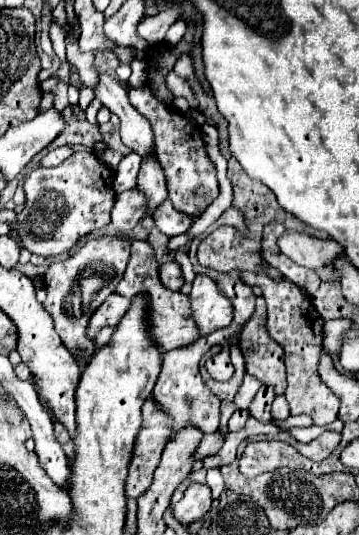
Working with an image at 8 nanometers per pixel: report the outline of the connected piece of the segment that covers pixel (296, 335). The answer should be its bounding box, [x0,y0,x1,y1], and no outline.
[239,271,339,424]

